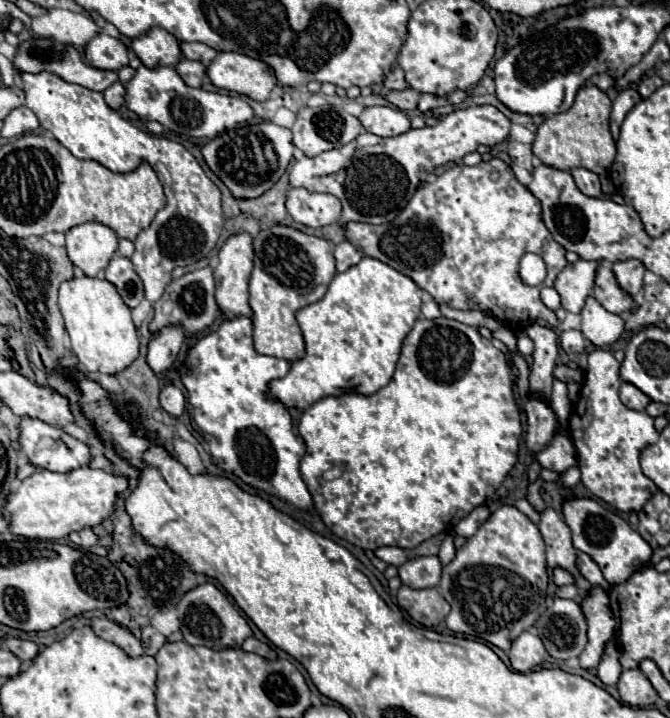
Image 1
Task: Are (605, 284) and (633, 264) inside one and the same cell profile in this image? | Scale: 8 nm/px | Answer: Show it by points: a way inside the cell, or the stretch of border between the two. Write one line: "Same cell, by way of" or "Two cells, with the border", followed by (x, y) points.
Two cells, with the border (610, 265), (618, 286), (635, 299)

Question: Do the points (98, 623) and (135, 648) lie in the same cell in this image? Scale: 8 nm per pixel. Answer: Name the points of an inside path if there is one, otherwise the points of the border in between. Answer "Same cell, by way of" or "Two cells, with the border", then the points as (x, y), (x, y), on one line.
Same cell, by way of (119, 633)

